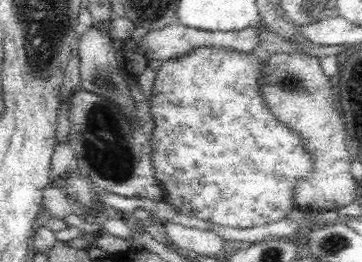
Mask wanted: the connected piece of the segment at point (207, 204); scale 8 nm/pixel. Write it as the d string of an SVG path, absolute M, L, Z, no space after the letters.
M194 48L192 51L188 52L182 57L176 58L175 60L165 60L163 61L161 68L156 71L157 76L155 77L155 87L153 93L149 97L149 114L153 118L153 132L152 132L152 165L155 166L155 178L164 190L164 201L169 203L172 208L189 217L195 217L201 219L201 221L206 221L212 225L222 225L223 227L233 227L235 229L247 229L247 227L259 227L264 226L280 219L285 219L287 216L295 209L297 209L294 203L294 185L298 179L305 179L311 173L311 166L314 165L314 161L310 158L310 153L307 152L306 146L297 139L297 133L291 133L289 129L285 129L277 119L273 119L273 113L269 113L269 109L265 109L265 101L261 101L261 92L259 92L259 82L263 77L263 69L259 68L263 65L264 59L260 58L255 52L249 54L241 54L238 52L229 52L225 48L213 49L213 48Z

